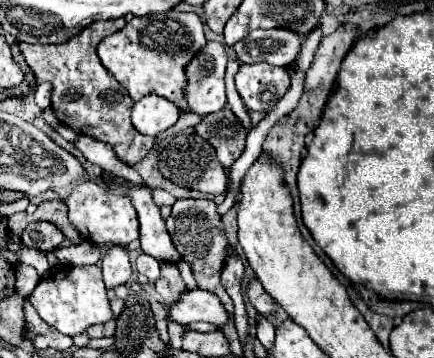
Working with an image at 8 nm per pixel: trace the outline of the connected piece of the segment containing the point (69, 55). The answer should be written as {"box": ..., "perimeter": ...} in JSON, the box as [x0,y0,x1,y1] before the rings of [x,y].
{"box":[20,17,154,165],"perimeter":[[[124,17],[110,21],[96,21],[82,29],[80,35],[68,39],[60,45],[30,45],[20,43],[20,51],[34,71],[36,83],[52,85],[52,109],[62,125],[68,125],[76,133],[92,135],[98,141],[104,141],[114,147],[120,161],[128,165],[136,165],[142,161],[148,151],[154,147],[154,139],[140,135],[130,123],[130,111],[134,101],[128,91],[104,69],[96,55],[98,43],[110,33],[124,27]]]}

